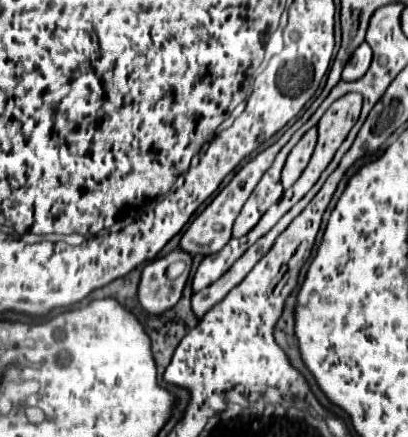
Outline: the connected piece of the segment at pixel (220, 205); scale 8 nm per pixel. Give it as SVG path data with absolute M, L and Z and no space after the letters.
M288 131L274 143L274 145L270 145L268 149L264 149L264 151L260 151L254 159L250 159L234 177L232 177L232 181L214 197L214 201L190 223L190 227L186 229L186 233L184 233L184 237L182 237L182 241L180 241L180 247L184 247L184 251L188 251L188 253L192 253L192 255L212 255L212 253L216 253L216 251L220 251L228 241L230 241L230 237L232 237L232 225L234 225L234 219L238 217L238 213L240 213L240 209L244 207L244 203L246 203L246 199L250 197L250 193L254 191L254 187L258 185L258 181L262 179L262 175L268 171L268 167L272 165L272 161L274 161L274 157L276 157L276 153L288 143Z

